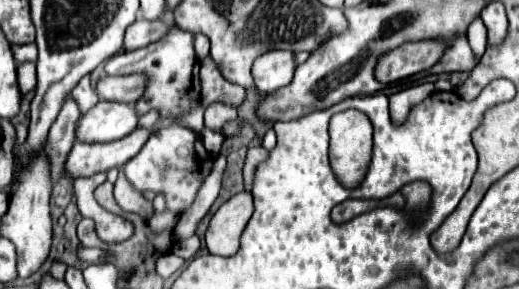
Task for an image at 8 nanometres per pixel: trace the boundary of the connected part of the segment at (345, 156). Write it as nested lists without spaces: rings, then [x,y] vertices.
[[[345,110],[341,114],[335,114],[330,120],[329,131],[331,131],[331,146],[329,146],[329,160],[333,166],[335,176],[339,182],[347,188],[361,182],[361,178],[367,172],[369,160],[371,160],[371,148],[373,148],[373,126],[371,120],[357,110]]]

